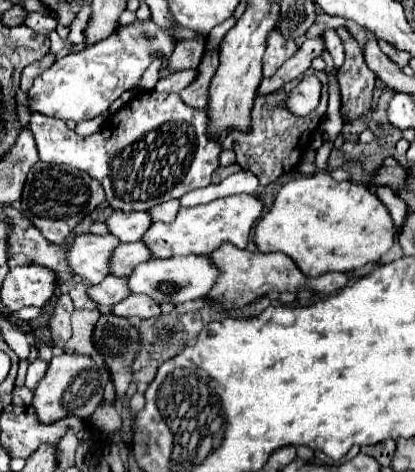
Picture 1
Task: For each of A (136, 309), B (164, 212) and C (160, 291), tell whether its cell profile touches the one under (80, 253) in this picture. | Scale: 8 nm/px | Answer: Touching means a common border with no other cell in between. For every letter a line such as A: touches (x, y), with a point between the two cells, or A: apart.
A: apart
B: apart
C: apart

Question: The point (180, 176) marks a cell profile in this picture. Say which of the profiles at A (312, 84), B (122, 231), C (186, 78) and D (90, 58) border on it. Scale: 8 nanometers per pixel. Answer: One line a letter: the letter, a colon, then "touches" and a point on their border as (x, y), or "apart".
A: apart
B: touches (128, 211)
C: touches (166, 91)
D: touches (48, 116)

